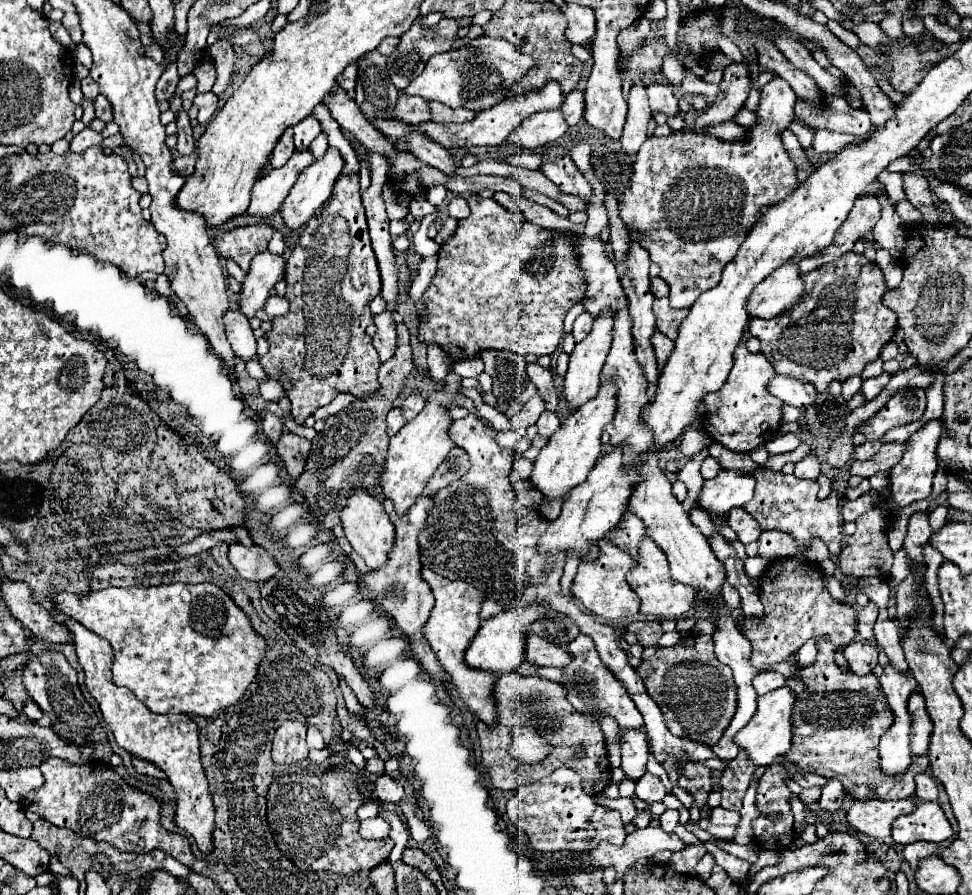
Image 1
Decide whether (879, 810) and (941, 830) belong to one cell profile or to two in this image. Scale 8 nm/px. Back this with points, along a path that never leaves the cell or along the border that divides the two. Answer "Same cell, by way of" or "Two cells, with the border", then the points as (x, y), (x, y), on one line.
Two cells, with the border (890, 840), (892, 822), (900, 816), (911, 814), (921, 802)

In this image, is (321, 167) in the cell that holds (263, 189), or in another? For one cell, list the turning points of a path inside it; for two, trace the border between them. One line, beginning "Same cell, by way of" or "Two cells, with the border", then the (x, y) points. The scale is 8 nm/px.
Two cells, with the border (280, 211), (284, 200), (295, 186), (300, 174), (315, 159)

